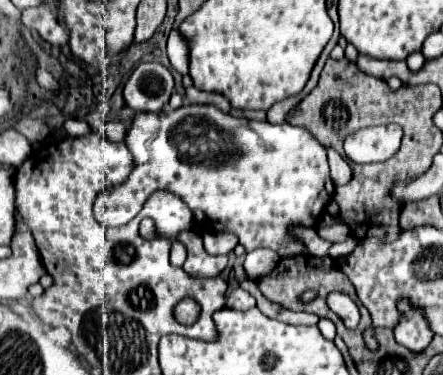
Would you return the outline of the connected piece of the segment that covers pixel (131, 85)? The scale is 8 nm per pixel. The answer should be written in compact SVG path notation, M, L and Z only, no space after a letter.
M158 62L140 64L124 86L124 100L136 112L160 112L174 88L170 70Z

